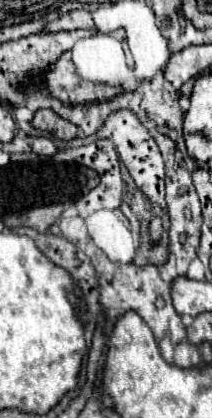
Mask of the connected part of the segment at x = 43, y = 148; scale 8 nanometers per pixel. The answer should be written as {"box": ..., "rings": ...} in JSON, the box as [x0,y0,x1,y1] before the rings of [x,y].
{"box":[30,137,56,157],"rings":[[[36,137],[36,139],[30,141],[30,145],[32,145],[34,153],[44,155],[44,157],[52,157],[56,153],[56,145],[48,137]]]}

